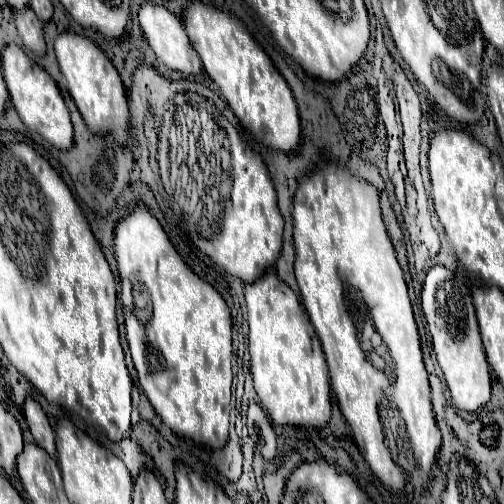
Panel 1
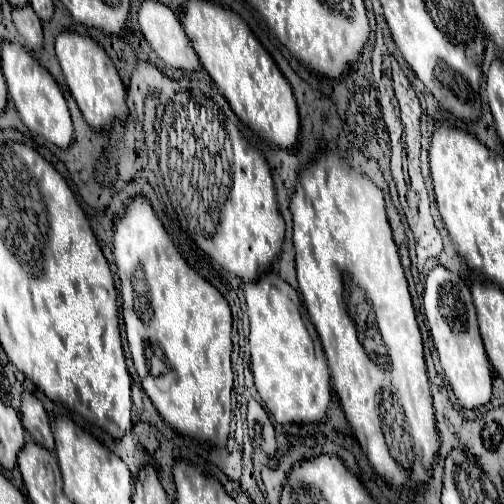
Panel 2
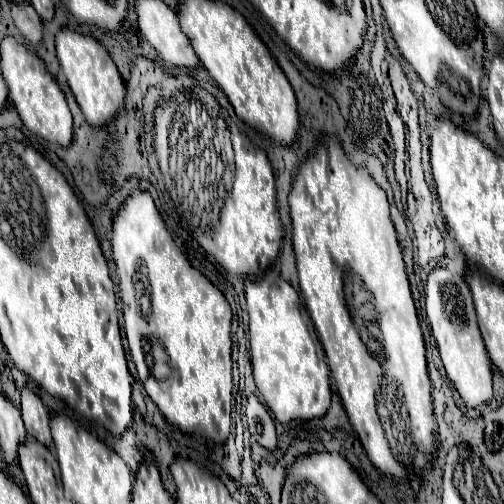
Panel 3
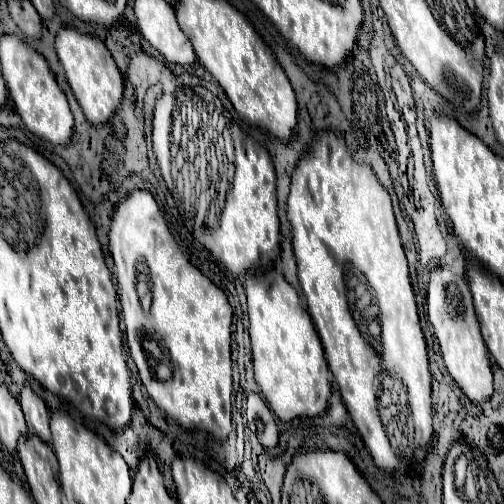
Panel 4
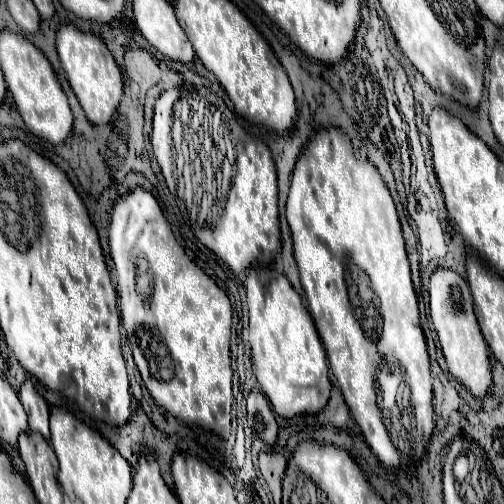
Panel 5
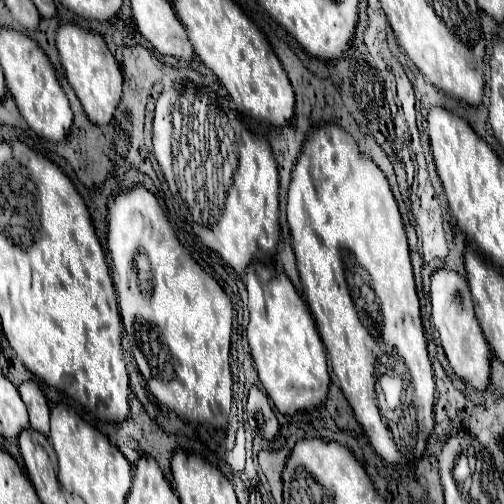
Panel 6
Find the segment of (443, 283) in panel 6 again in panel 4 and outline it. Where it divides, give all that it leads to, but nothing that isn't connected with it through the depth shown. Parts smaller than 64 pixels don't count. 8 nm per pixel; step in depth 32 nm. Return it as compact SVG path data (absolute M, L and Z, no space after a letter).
M434 268L430 272L428 280L428 290L426 290L426 312L428 320L434 328L434 336L440 344L442 360L452 376L452 380L458 384L462 394L472 402L480 404L492 396L492 362L488 348L482 340L480 326L474 314L472 306L472 294L468 288L466 278L456 276L448 268Z

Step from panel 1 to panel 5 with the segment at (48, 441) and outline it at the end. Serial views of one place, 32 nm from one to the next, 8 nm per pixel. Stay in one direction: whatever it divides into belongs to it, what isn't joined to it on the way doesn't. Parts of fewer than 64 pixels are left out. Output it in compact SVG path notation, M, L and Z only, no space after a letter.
M24 382L20 388L20 402L28 414L28 426L30 432L38 432L42 434L46 440L50 440L50 430L48 430L48 404L44 402L44 398L34 390L32 382Z

